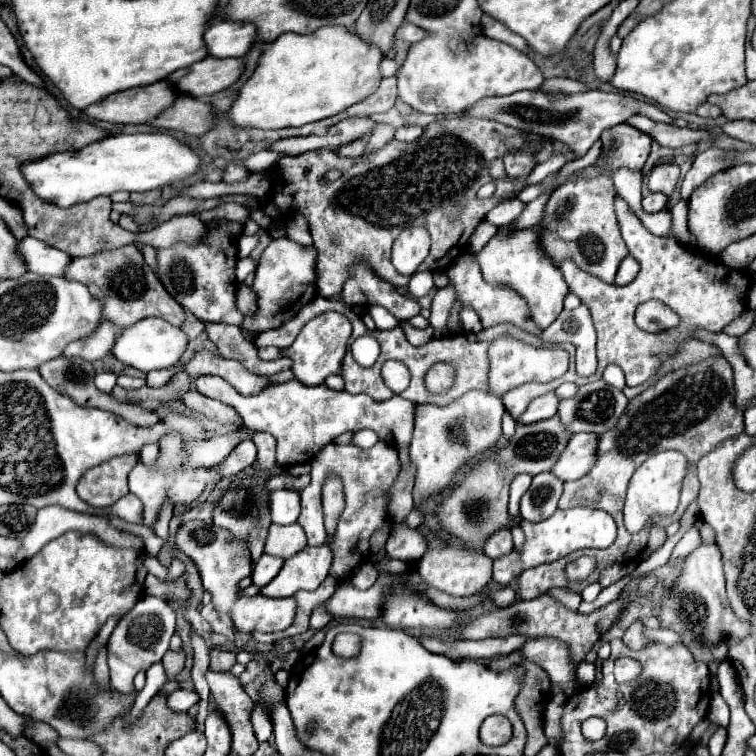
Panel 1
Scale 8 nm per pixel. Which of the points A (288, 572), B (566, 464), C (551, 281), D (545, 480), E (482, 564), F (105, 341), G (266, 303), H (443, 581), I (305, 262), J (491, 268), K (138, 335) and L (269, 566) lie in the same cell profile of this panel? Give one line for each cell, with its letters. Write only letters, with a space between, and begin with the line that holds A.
A
B
C J
D
E H
F
G I
K
L

